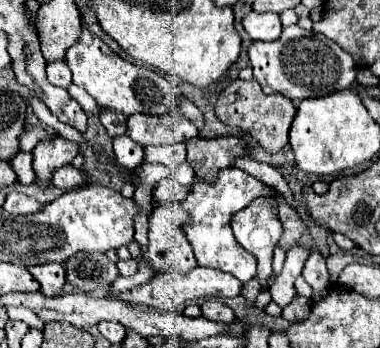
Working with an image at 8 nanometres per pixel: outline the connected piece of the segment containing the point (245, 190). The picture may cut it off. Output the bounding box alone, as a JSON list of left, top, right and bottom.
[181,167,271,283]

